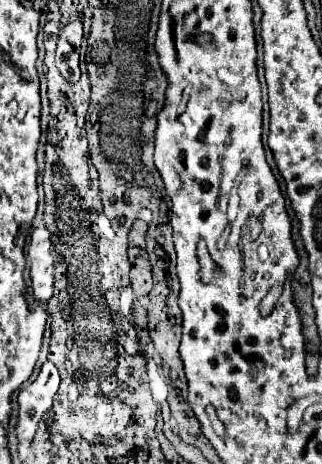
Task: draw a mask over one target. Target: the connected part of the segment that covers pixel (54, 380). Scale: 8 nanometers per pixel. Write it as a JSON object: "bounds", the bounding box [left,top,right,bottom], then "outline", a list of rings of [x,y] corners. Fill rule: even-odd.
{"bounds":[17,362,59,442],"outline":[[[45,362],[39,370],[39,376],[33,384],[21,390],[19,394],[19,420],[17,420],[17,440],[31,442],[37,430],[37,424],[45,412],[51,410],[53,396],[59,388],[59,372],[53,362]]]}

